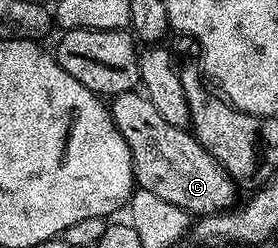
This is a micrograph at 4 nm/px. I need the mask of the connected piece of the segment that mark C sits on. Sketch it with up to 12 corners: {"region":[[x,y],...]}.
{"region":[[141,91],[108,107],[137,187],[194,218],[235,207],[234,179]]}

